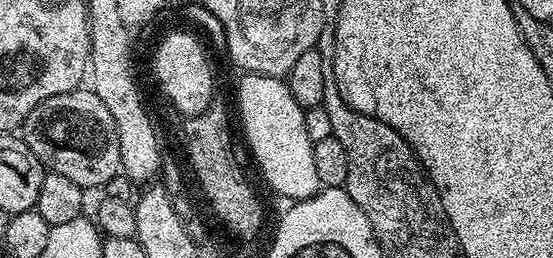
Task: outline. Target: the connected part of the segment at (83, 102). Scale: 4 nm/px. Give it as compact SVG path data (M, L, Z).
M89 87L72 89L36 105L25 120L23 140L48 172L67 175L67 179L86 191L92 191L96 185L104 187L116 173L122 172L115 119L111 119L107 103Z

